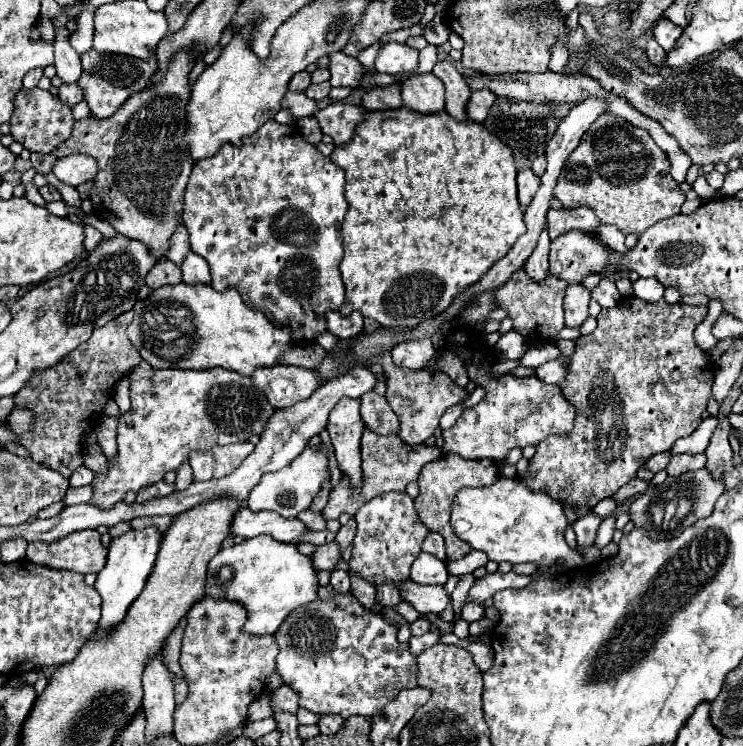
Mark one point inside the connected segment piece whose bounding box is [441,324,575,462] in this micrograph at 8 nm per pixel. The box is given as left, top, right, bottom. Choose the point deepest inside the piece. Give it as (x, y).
(516, 412)

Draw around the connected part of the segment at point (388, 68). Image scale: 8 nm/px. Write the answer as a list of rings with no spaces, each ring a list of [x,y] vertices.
[[[387,42],[375,60],[377,72],[395,74],[395,76],[415,72],[417,66],[419,66],[419,52],[399,42]]]

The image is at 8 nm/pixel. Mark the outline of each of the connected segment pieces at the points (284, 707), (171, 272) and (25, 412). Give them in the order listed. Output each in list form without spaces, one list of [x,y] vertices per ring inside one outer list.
[[[285,684],[271,692],[271,710],[273,710],[273,714],[277,714],[277,712],[295,714],[297,708],[299,708],[297,702],[299,702],[299,696],[295,696],[295,692],[291,688],[287,688]]]
[[[159,260],[159,262],[151,268],[151,272],[147,274],[145,284],[147,284],[151,290],[155,290],[155,288],[159,288],[159,286],[177,284],[177,282],[181,282],[181,280],[183,280],[183,276],[181,276],[179,266],[175,266],[171,260]]]
[[[13,408],[11,414],[7,416],[7,426],[17,434],[23,436],[27,432],[31,432],[33,424],[35,424],[35,414],[29,408]]]

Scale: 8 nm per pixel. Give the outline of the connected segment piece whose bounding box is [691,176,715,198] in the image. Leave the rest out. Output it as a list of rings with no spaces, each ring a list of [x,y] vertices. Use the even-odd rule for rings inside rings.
[[[699,176],[699,178],[697,178],[693,184],[691,184],[691,188],[693,188],[693,190],[699,194],[699,198],[705,198],[705,196],[709,198],[709,196],[715,192],[715,190],[713,190],[713,188],[707,184],[705,176]]]

